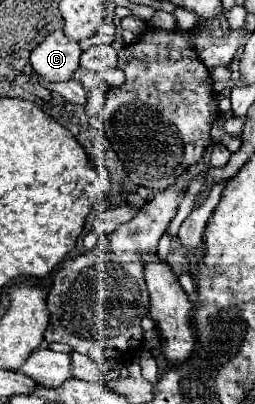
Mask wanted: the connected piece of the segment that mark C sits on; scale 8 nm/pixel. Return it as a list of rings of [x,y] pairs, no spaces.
[[[52,32],[40,46],[34,48],[30,64],[46,82],[72,80],[80,66],[80,44],[64,32]]]

